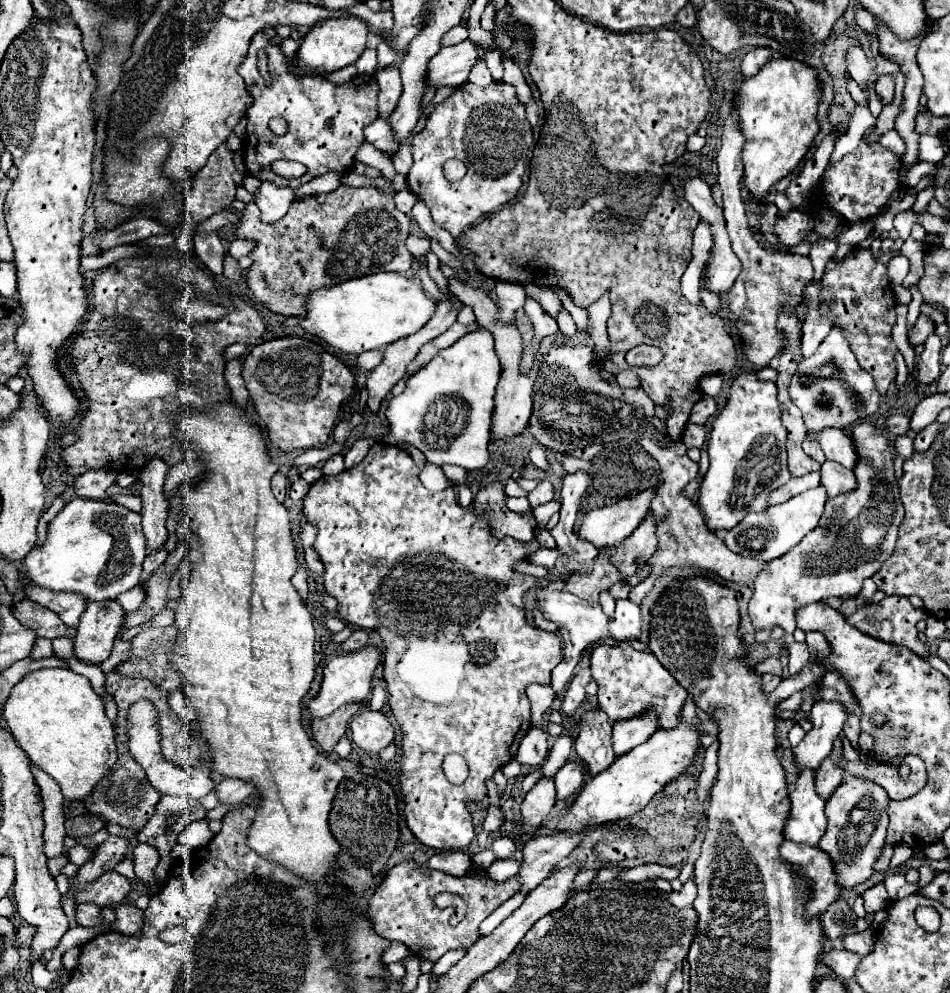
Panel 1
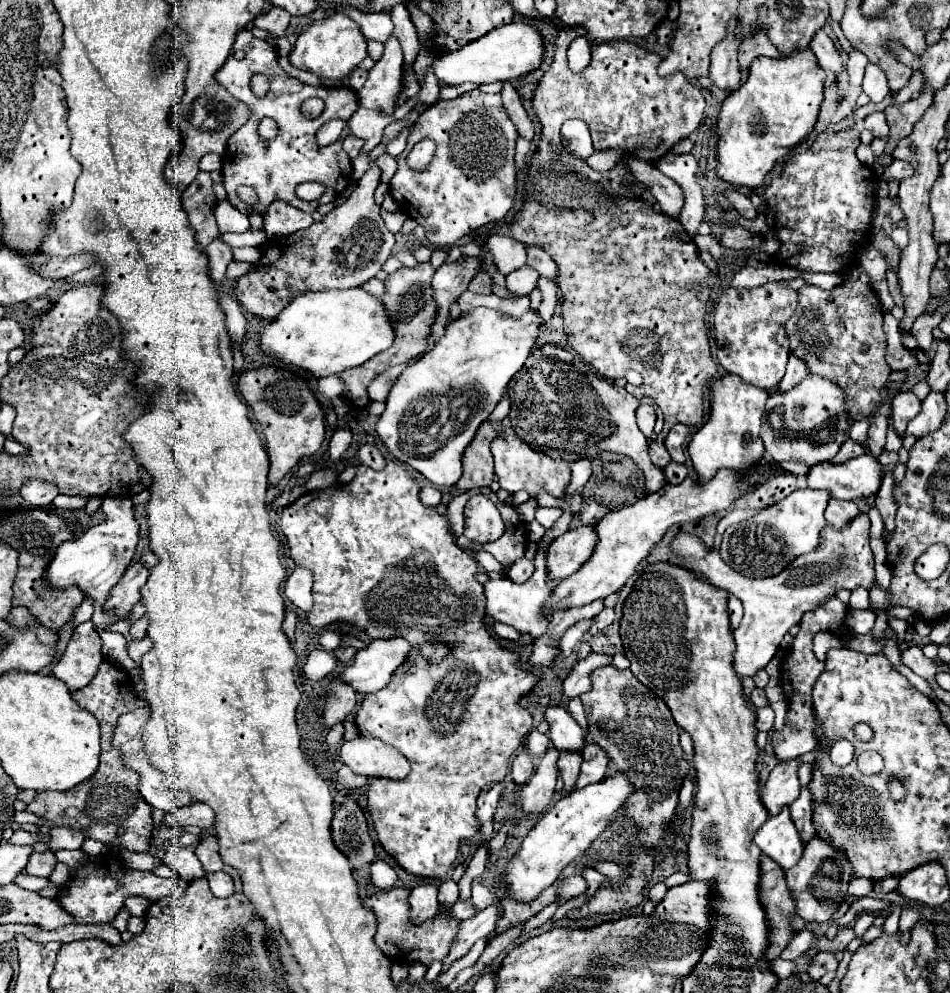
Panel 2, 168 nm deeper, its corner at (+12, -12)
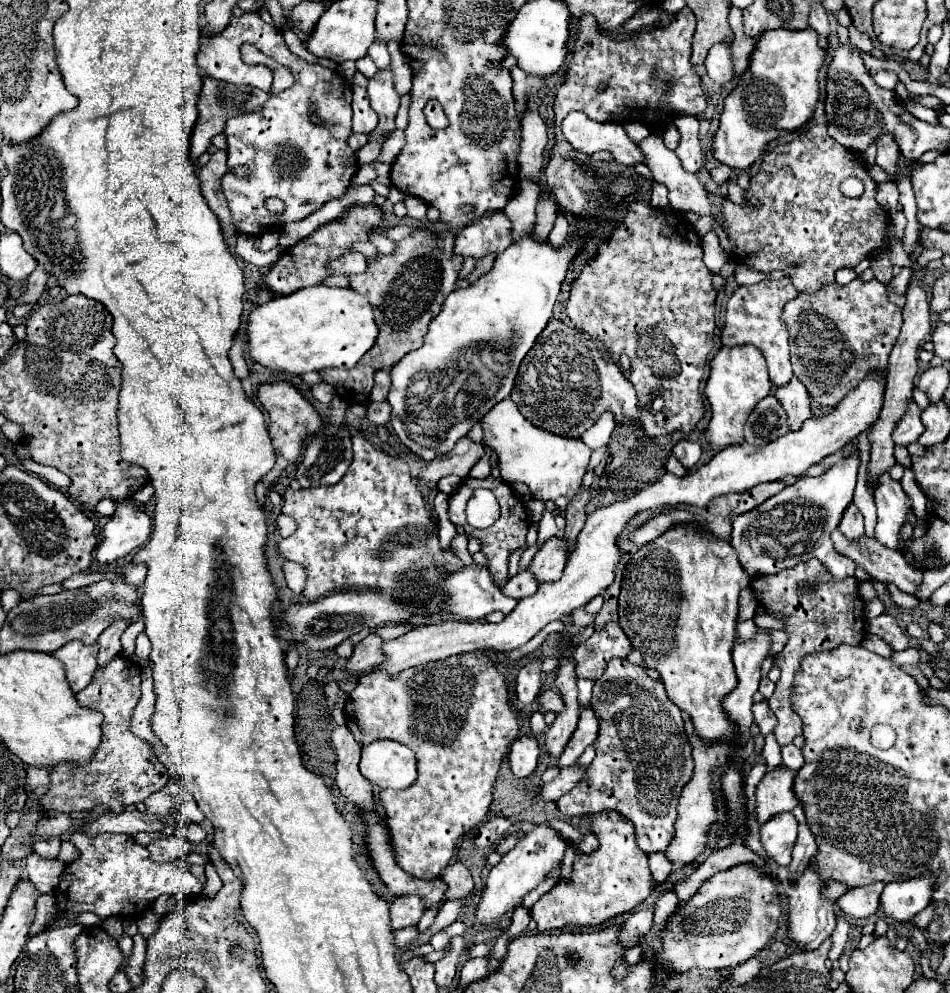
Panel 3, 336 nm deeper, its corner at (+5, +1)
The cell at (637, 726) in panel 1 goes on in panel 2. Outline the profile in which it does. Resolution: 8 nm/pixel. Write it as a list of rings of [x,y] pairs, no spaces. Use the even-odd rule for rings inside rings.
[[[586,745],[582,757],[584,757],[584,761],[582,761],[580,777],[576,781],[576,789],[582,789],[586,785],[600,781],[608,767],[608,755],[598,745]]]

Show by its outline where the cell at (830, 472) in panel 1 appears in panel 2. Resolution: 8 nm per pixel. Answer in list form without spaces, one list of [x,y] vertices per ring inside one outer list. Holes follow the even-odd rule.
[[[832,499],[828,503],[828,509],[826,509],[826,521],[834,529],[844,529],[848,525],[848,521],[852,521],[852,517],[856,517],[858,513],[860,511],[858,511],[858,505],[854,501]]]

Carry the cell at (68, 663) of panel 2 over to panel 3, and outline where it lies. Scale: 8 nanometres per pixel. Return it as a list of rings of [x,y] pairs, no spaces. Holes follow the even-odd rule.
[[[73,640],[53,652],[53,656],[67,668],[67,680],[73,692],[83,690],[91,682],[97,668],[97,652],[99,644],[85,644],[81,640]]]

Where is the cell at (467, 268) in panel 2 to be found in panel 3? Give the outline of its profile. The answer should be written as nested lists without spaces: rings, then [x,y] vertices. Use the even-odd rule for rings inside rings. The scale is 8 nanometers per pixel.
[[[495,212],[491,216],[483,216],[483,220],[475,220],[467,228],[457,232],[455,238],[455,256],[467,260],[481,260],[487,254],[501,254],[511,246],[511,222],[503,212]]]

